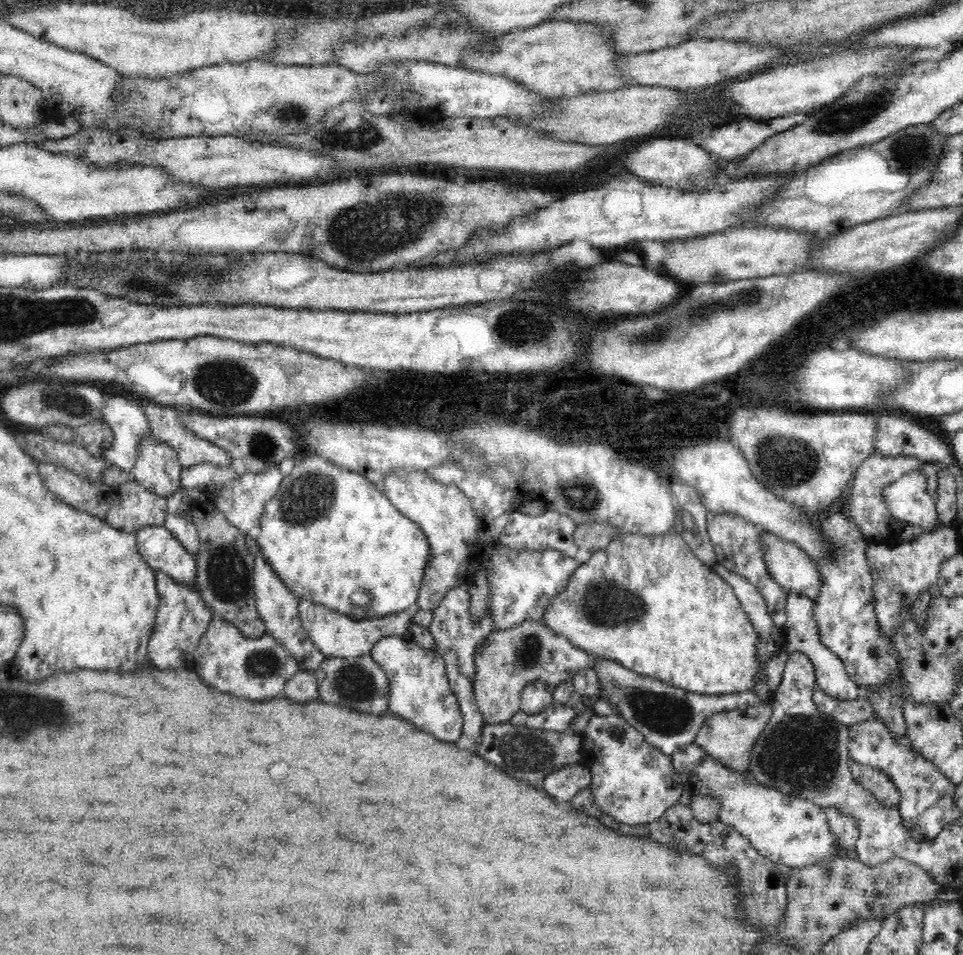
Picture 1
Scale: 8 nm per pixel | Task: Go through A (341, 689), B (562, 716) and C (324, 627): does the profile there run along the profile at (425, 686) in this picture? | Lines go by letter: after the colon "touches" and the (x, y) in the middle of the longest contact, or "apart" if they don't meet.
A: touches (387, 679)
B: apart
C: touches (386, 637)

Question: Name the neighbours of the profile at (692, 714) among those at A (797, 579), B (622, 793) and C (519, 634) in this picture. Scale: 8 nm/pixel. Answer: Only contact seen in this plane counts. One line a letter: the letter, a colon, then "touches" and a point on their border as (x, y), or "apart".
A: apart
B: touches (643, 736)
C: touches (593, 660)

